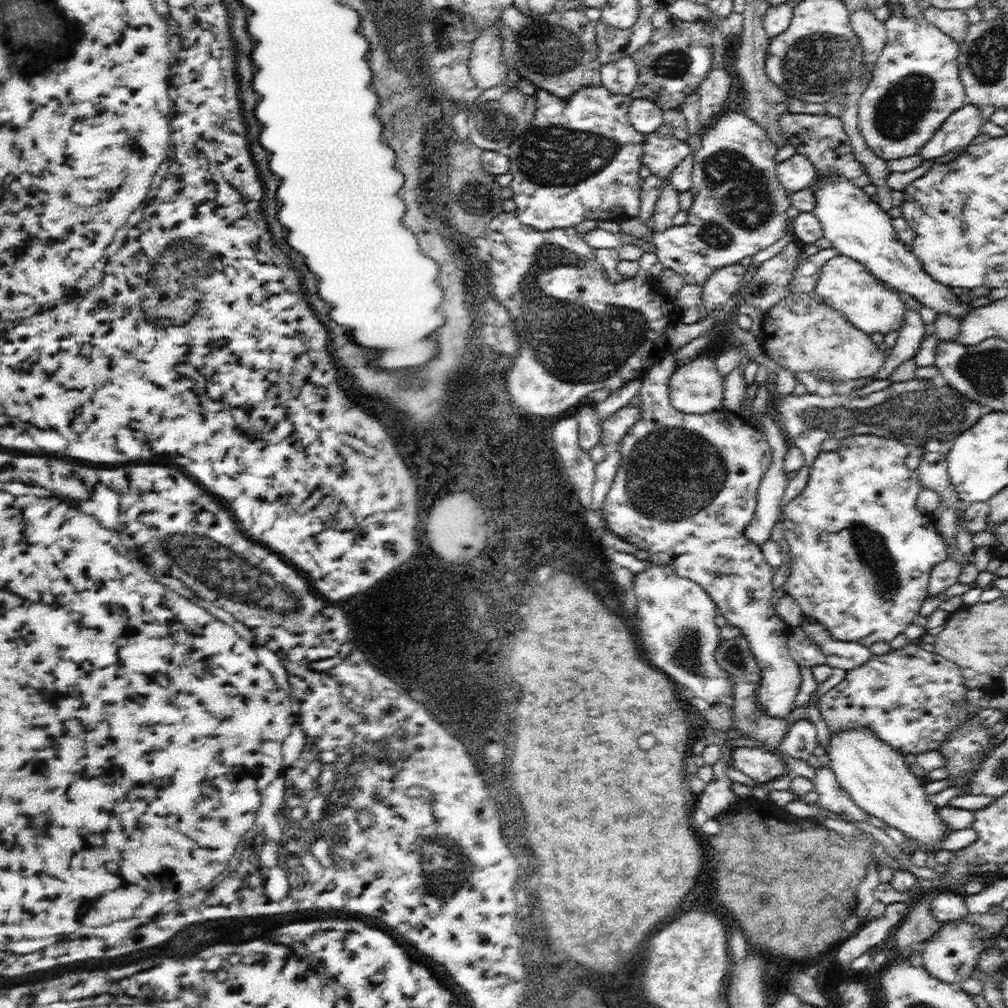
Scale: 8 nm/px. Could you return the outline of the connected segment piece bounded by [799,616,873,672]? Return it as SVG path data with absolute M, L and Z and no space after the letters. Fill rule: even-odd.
M805 616L799 626L807 634L809 642L813 642L819 648L819 652L825 656L825 664L831 668L839 668L841 672L857 670L859 666L869 662L869 658L873 656L869 648L857 642L833 640L827 628L821 622L817 622L813 616Z

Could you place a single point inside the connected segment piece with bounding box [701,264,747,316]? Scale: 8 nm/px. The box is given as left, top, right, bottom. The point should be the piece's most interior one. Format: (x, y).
(725, 281)

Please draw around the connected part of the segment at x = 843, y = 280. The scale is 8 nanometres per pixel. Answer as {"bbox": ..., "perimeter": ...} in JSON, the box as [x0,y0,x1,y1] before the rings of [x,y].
{"bbox":[811,256,905,334],"perimeter":[[[835,256],[825,262],[811,294],[815,294],[813,298],[829,306],[831,310],[837,310],[839,314],[843,314],[855,328],[867,334],[871,332],[887,334],[893,330],[897,332],[899,326],[903,324],[905,304],[897,298],[897,294],[877,284],[877,278],[861,262],[855,262],[853,258],[847,258],[847,256]]]}

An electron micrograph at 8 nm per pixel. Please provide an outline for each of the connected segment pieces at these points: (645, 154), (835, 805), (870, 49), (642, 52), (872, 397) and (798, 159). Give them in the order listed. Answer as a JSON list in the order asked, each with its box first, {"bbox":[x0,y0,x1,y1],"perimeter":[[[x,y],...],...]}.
[{"bbox":[641,132,691,232],"perimeter":[[[649,132],[649,134],[643,134],[643,144],[641,144],[641,166],[649,168],[651,176],[655,178],[661,178],[663,182],[663,188],[661,188],[661,194],[657,196],[657,202],[655,202],[655,210],[653,210],[653,216],[651,216],[651,232],[665,232],[669,230],[671,226],[671,218],[681,210],[679,208],[679,190],[675,190],[671,184],[669,184],[669,174],[681,164],[681,160],[685,160],[687,156],[691,154],[691,148],[689,144],[685,144],[685,140],[679,140],[671,134],[661,134],[661,132]]]},{"bbox":[813,768,867,822],"perimeter":[[[815,768],[815,778],[813,778],[813,792],[817,792],[817,806],[835,814],[841,814],[845,820],[855,822],[855,820],[865,820],[867,812],[857,806],[845,792],[845,788],[837,782],[835,774],[831,768]]]},{"bbox":[849,8,887,64],"perimeter":[[[869,8],[857,10],[849,14],[849,24],[851,32],[857,34],[857,40],[861,44],[865,64],[877,64],[877,58],[887,42],[887,32],[885,32],[885,22],[879,22],[875,18],[875,12]]]},{"bbox":[631,18,713,110],"perimeter":[[[671,18],[667,26],[655,28],[651,40],[631,54],[633,64],[637,66],[637,82],[631,92],[631,98],[647,98],[655,102],[661,110],[679,108],[681,100],[695,94],[697,86],[707,78],[713,62],[711,46],[711,26],[707,20],[683,22]]]},{"bbox":[771,380,967,508],"perimeter":[[[907,380],[907,382],[895,382],[895,384],[889,384],[887,388],[879,390],[879,392],[871,392],[869,396],[865,398],[851,398],[847,400],[847,396],[817,396],[817,394],[801,394],[801,396],[795,396],[795,394],[771,394],[771,408],[775,410],[775,416],[773,420],[779,424],[779,428],[783,430],[785,438],[787,438],[787,444],[791,446],[797,446],[799,450],[803,450],[803,456],[805,456],[805,464],[801,466],[801,470],[797,470],[793,476],[789,476],[789,482],[787,482],[787,490],[785,490],[785,496],[781,500],[781,506],[785,508],[793,498],[797,498],[803,488],[807,486],[807,480],[809,480],[809,470],[811,470],[811,464],[815,462],[815,458],[819,456],[819,446],[823,440],[827,438],[833,438],[833,440],[841,440],[849,434],[877,434],[877,436],[885,436],[885,438],[895,438],[903,444],[915,444],[915,446],[923,446],[925,442],[929,440],[937,440],[937,442],[953,442],[961,432],[959,432],[959,426],[963,426],[965,422],[965,406],[963,402],[967,402],[967,396],[961,394],[957,388],[949,386],[947,382],[943,382],[941,388],[933,386],[931,380]]]},{"bbox":[775,154,817,194],"perimeter":[[[793,154],[791,158],[779,162],[775,166],[775,172],[781,186],[791,194],[797,190],[805,190],[817,178],[817,168],[811,166],[811,162],[801,154]]]}]

